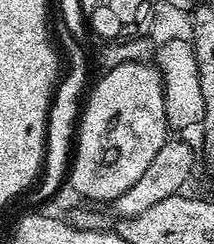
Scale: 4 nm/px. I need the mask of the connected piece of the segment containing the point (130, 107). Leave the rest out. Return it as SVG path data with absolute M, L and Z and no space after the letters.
M151 62L130 63L104 71L90 89L77 124L77 143L69 164L69 184L87 200L113 202L141 174L161 146L169 143L163 79Z

